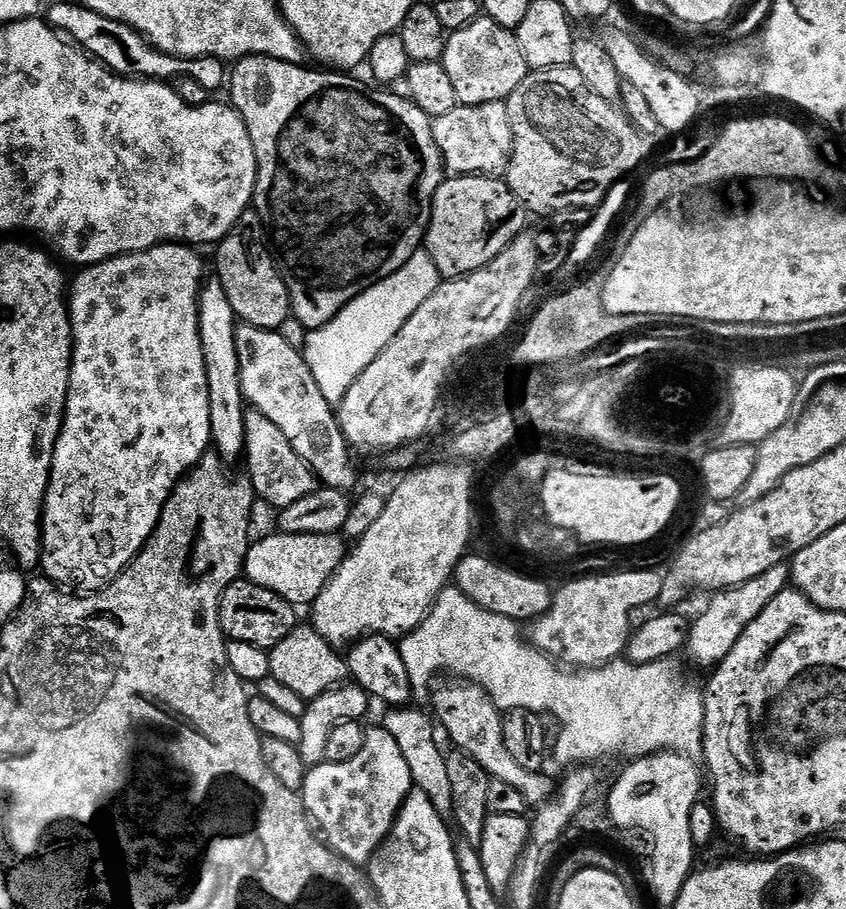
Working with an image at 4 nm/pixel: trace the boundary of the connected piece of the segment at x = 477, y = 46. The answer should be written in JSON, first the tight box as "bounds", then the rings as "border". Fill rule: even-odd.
{"bounds":[442,15,530,106],"border":[[[485,15],[449,35],[442,63],[446,74],[450,74],[450,83],[454,85],[454,94],[458,94],[460,106],[507,101],[530,71],[515,31],[498,26],[498,22]]]}

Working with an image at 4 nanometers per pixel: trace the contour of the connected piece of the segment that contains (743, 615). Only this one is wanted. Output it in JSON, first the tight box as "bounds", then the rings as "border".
{"bounds":[686,564,789,669],"border":[[[779,564],[770,566],[766,574],[758,574],[758,578],[750,578],[750,582],[740,584],[737,588],[717,591],[713,595],[716,597],[705,606],[704,613],[691,621],[686,645],[689,658],[700,668],[715,669],[726,658],[726,654],[734,650],[746,626],[750,626],[750,622],[754,622],[754,618],[758,618],[758,614],[762,614],[762,610],[766,610],[766,606],[770,606],[770,602],[774,602],[774,598],[778,598],[778,594],[782,594],[789,584],[789,565]]]}

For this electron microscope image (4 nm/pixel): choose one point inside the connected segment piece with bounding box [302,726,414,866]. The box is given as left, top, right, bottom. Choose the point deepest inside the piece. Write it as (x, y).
(355, 803)

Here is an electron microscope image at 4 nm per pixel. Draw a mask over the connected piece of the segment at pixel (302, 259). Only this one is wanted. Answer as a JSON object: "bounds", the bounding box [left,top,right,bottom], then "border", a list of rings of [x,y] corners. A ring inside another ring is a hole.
{"bounds":[230,56,422,330],"border":[[[247,56],[235,61],[230,72],[230,88],[232,84],[230,103],[242,118],[242,122],[246,122],[250,142],[254,142],[256,159],[254,208],[259,212],[260,219],[264,221],[267,235],[282,261],[284,281],[292,303],[292,316],[304,327],[304,330],[326,326],[326,322],[333,320],[351,300],[358,298],[358,294],[362,294],[372,284],[377,284],[379,280],[384,280],[390,274],[397,272],[412,257],[413,252],[417,251],[419,244],[416,243],[419,240],[421,243],[422,240],[421,233],[419,236],[416,232],[408,232],[416,220],[416,183],[420,180],[420,160],[416,157],[411,142],[396,129],[396,124],[392,121],[396,116],[395,110],[390,105],[375,100],[377,89],[367,88],[362,81],[352,77],[355,75],[345,74],[340,70],[315,72],[308,67],[269,56]]]}

